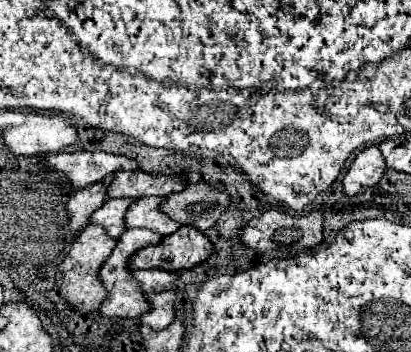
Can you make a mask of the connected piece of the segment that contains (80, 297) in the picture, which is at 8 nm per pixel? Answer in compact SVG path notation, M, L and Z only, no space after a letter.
M88 225L82 235L72 243L72 249L68 251L68 255L64 257L64 261L58 265L56 269L56 285L58 285L58 291L60 291L60 297L66 299L66 303L82 313L82 315L88 315L88 313L96 313L100 303L106 299L106 289L104 285L98 281L96 273L102 265L102 261L110 255L110 251L114 249L116 245L116 239L108 237L106 231L98 225Z

